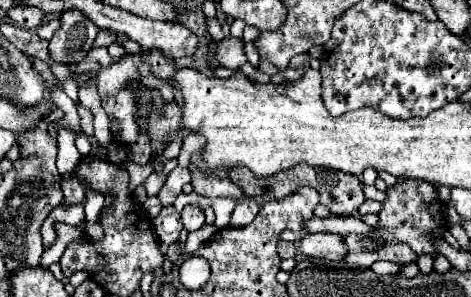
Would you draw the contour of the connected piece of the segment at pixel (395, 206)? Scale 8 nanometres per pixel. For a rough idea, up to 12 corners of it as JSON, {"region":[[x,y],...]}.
{"region":[[436,186],[388,188],[376,242],[408,242],[436,256],[428,234],[446,226]]}

